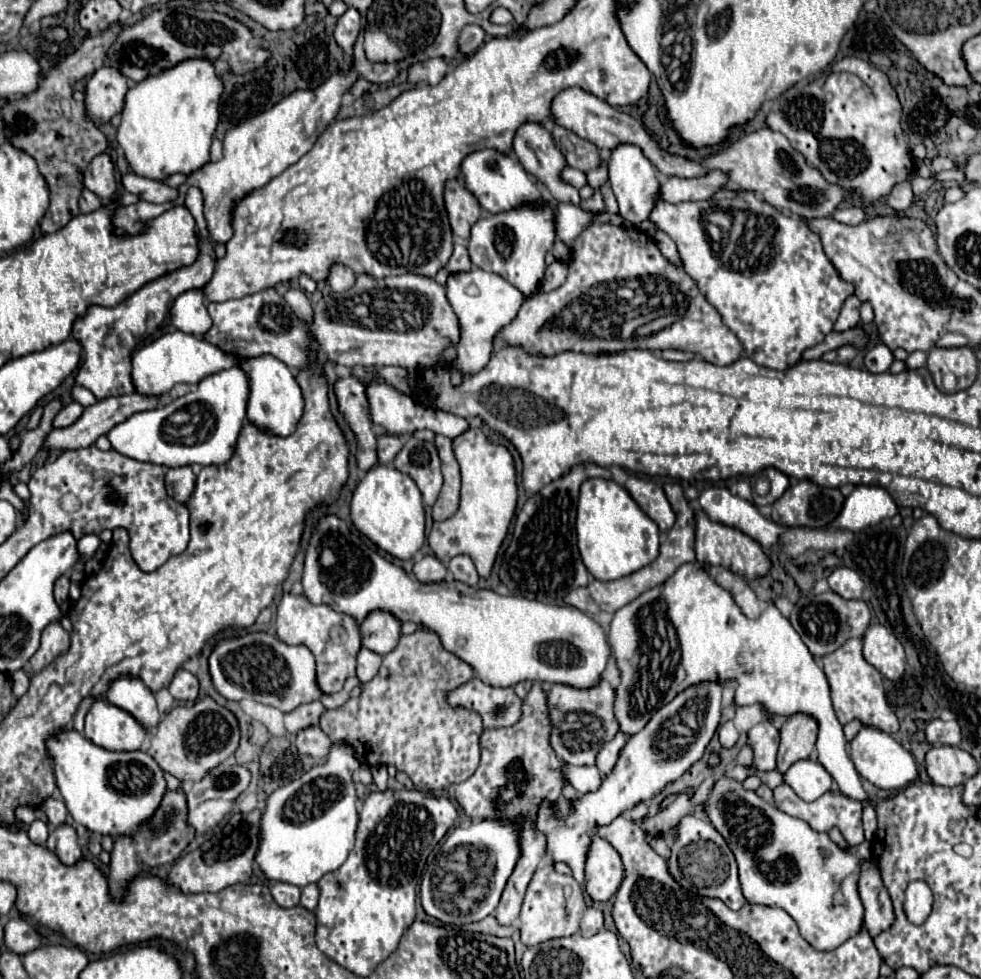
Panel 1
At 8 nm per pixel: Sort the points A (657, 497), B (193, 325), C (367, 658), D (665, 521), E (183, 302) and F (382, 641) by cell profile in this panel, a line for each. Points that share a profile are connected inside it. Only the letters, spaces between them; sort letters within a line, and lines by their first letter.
A D
B E
C
F

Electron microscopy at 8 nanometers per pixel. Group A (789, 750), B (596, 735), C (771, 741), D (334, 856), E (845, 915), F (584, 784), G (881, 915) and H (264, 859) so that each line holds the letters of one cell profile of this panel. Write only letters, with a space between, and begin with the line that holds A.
A
B
C
D H
E
F
G

